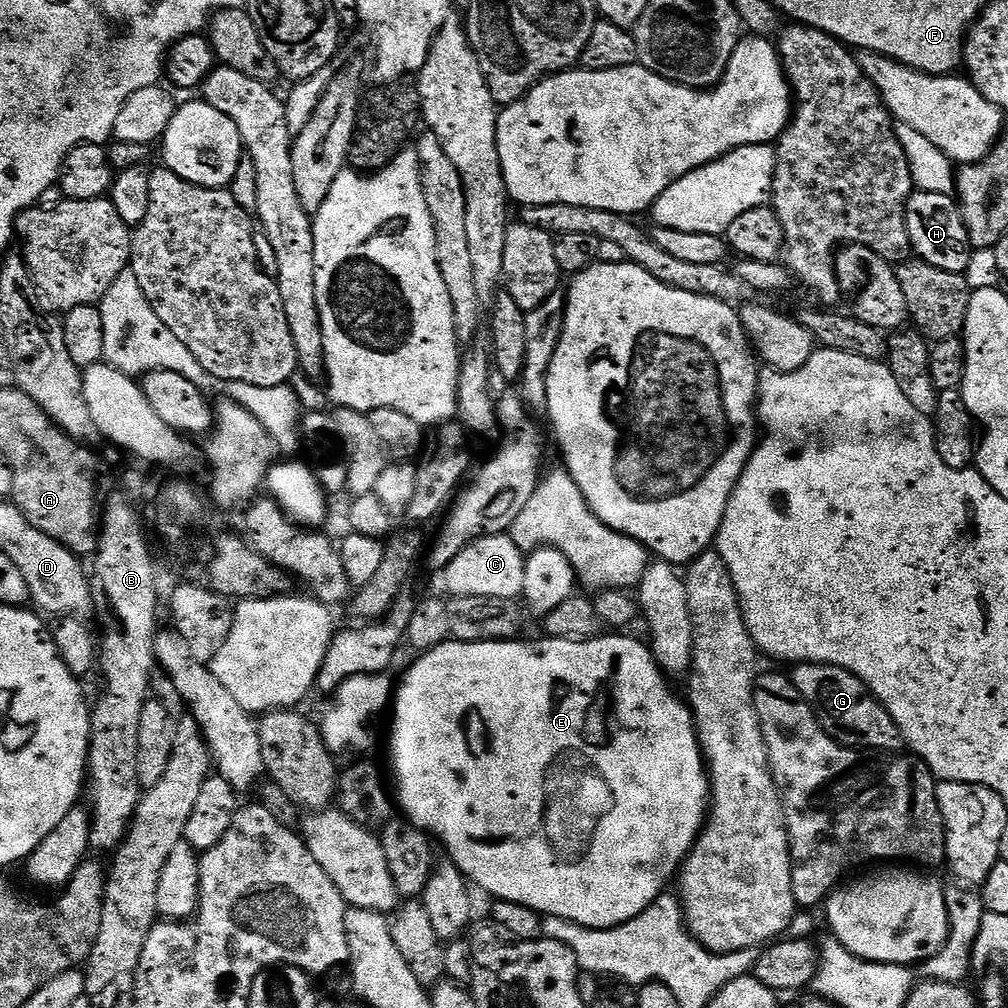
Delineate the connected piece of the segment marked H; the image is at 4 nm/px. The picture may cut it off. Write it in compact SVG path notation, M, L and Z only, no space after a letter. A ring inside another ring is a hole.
M913 191L904 208L904 217L910 234L912 252L919 259L930 262L930 266L938 266L938 270L950 270L961 274L966 272L974 249L955 195Z

